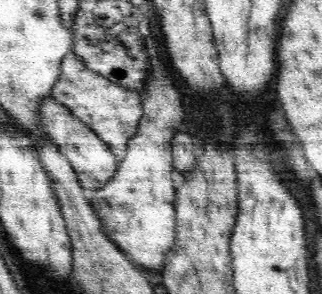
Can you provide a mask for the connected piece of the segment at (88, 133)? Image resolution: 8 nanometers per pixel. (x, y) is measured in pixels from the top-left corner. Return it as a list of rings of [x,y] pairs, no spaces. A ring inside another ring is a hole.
[[[51,95],[39,105],[39,119],[41,119],[41,129],[43,129],[45,137],[52,140],[54,145],[59,147],[62,155],[70,162],[80,185],[85,190],[100,189],[108,180],[111,180],[120,161],[114,156],[110,146],[100,140],[98,134],[90,126],[83,124],[70,112],[70,109],[56,102]]]

